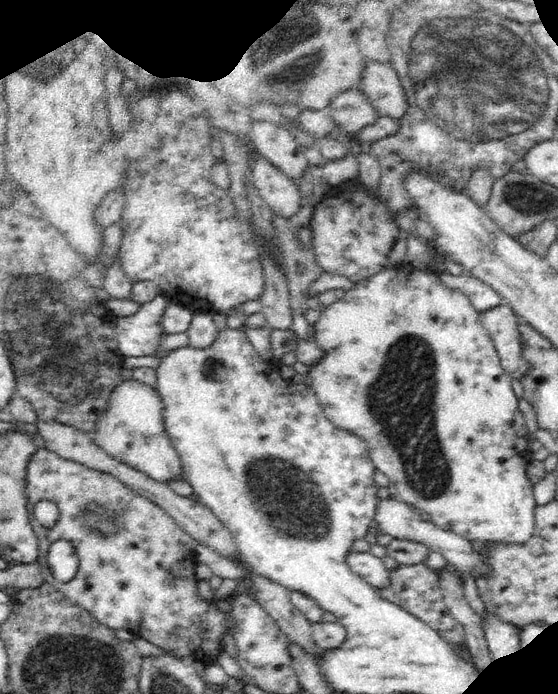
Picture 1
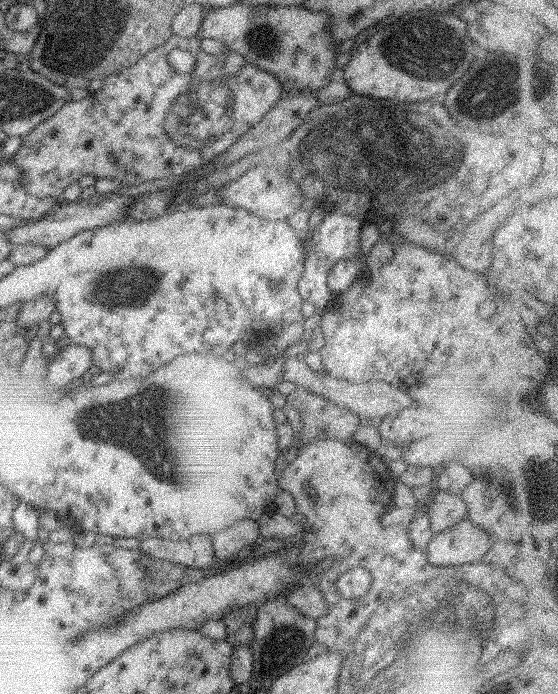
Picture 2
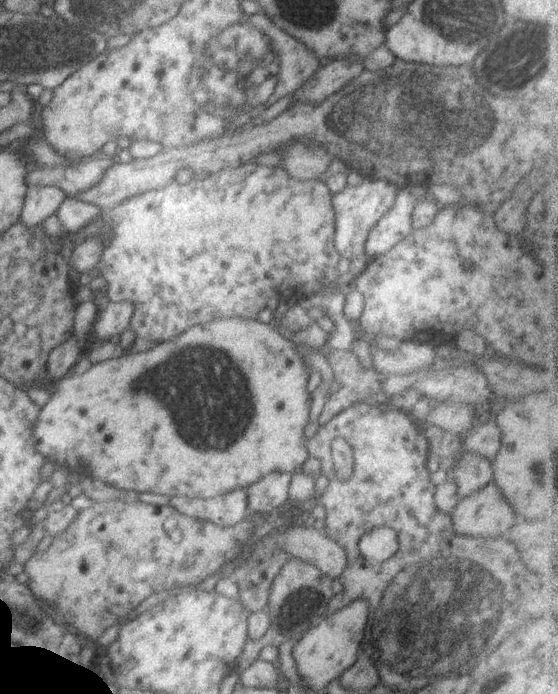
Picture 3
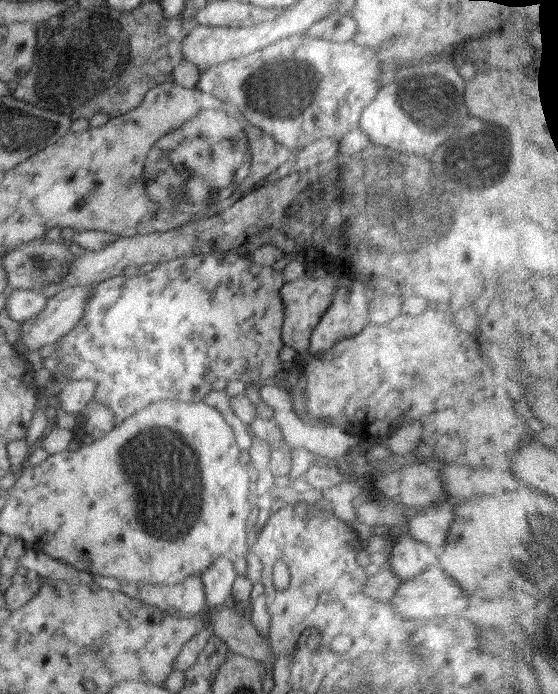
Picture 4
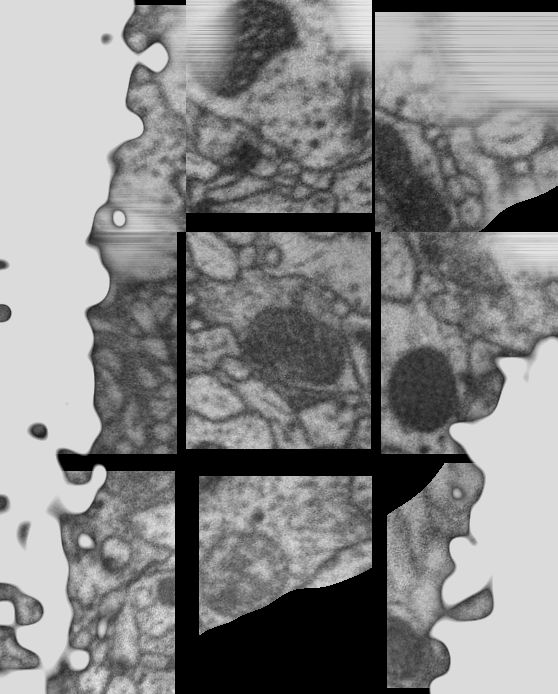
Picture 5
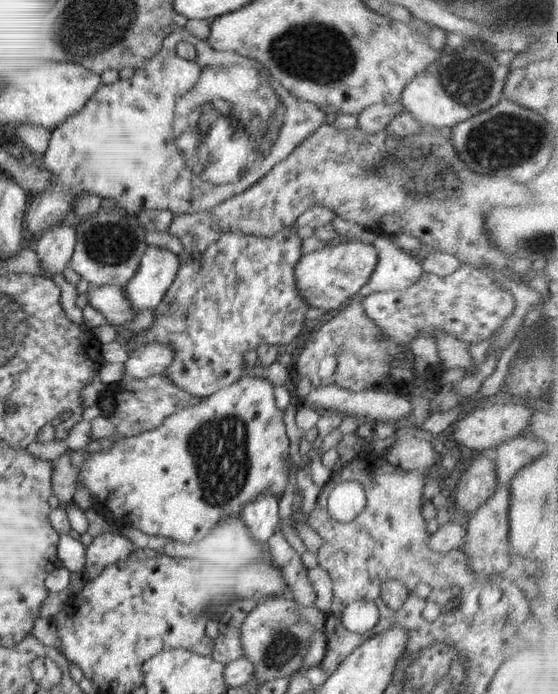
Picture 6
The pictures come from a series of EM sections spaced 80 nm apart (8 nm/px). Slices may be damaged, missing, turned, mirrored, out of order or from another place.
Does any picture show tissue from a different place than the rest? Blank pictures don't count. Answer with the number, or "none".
none

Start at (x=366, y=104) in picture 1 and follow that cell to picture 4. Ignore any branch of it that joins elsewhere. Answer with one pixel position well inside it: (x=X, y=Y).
(x=410, y=557)

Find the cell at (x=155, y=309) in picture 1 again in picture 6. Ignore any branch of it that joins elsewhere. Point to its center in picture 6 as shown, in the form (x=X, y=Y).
(x=328, y=278)

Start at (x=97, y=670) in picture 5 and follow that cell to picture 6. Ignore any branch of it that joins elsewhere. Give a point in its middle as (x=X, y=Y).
(x=262, y=513)

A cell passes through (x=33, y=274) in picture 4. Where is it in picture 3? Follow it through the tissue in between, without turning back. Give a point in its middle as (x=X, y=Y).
(x=73, y=181)

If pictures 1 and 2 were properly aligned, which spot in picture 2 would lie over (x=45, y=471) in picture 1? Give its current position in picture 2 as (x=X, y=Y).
(x=267, y=85)

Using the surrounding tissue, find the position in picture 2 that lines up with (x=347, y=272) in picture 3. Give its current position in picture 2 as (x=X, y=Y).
(x=309, y=312)

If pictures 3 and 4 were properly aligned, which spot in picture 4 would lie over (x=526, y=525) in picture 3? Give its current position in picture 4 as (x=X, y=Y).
(x=483, y=609)

